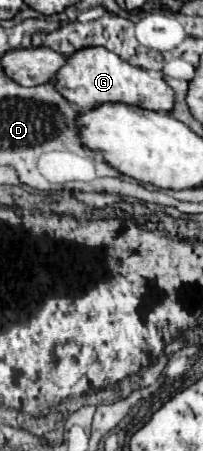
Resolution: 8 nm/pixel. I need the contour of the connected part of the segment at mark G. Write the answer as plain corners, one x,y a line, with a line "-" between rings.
104,47
82,49
72,57
66,57
66,65
56,73
54,83
78,113
86,113
104,103
126,103
164,113
170,113
174,109
174,89
160,75
140,67
132,67

